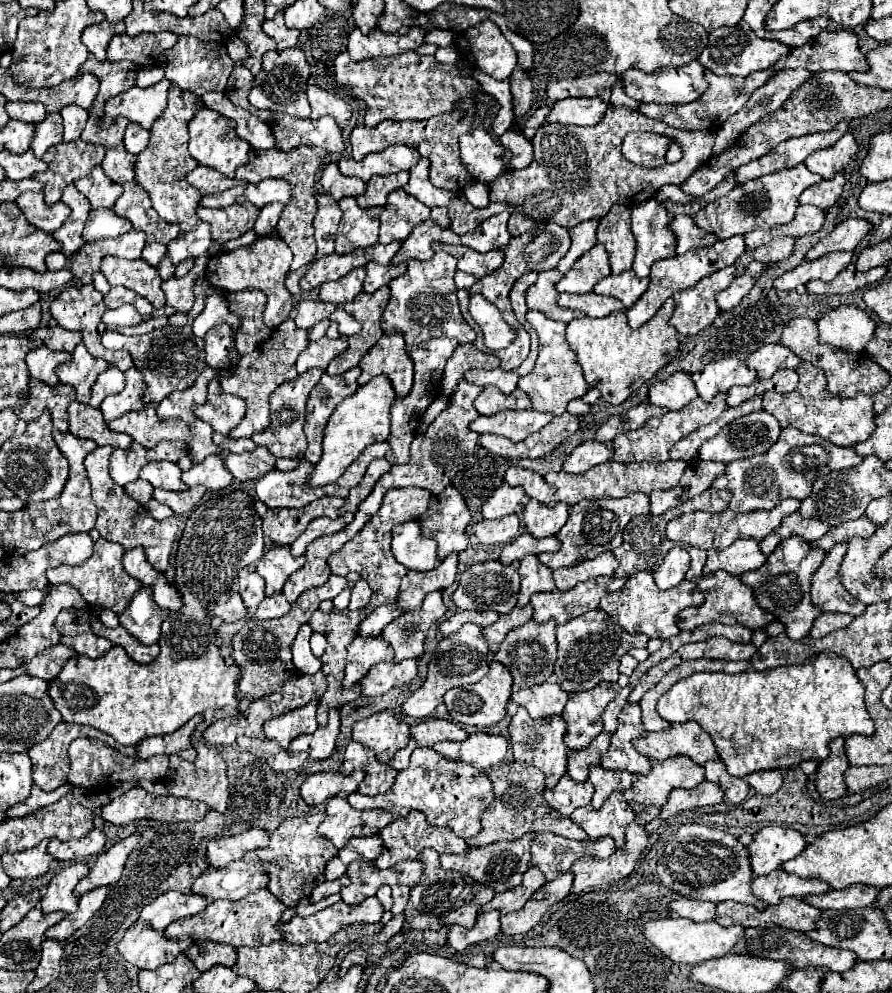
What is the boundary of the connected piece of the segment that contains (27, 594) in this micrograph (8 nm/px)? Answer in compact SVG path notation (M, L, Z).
M46 589L44 591L20 591L20 593L14 593L14 597L18 601L22 601L24 605L40 605L44 595L46 595Z

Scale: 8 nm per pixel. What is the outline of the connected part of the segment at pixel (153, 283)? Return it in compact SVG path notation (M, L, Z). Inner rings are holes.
M106 255L102 259L102 271L106 275L114 275L114 285L122 285L132 289L138 295L146 297L156 309L166 305L166 295L162 291L162 277L158 275L156 267L148 265L144 259L128 261Z

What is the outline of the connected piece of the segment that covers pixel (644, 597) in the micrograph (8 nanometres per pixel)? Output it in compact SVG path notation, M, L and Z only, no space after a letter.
M640 571L636 575L632 575L626 585L620 591L608 593L600 599L598 609L602 609L616 625L620 625L624 631L628 633L644 633L648 637L674 637L680 633L678 625L676 625L676 615L692 605L700 605L704 601L702 591L696 587L696 583L692 581L682 581L678 587L660 591L654 583L652 573Z

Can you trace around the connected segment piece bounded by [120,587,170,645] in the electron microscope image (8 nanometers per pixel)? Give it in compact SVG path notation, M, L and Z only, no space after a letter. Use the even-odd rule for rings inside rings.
M142 587L138 595L126 605L126 611L120 615L120 625L130 631L140 643L152 645L160 639L160 625L170 611L158 607L152 599L150 587Z

